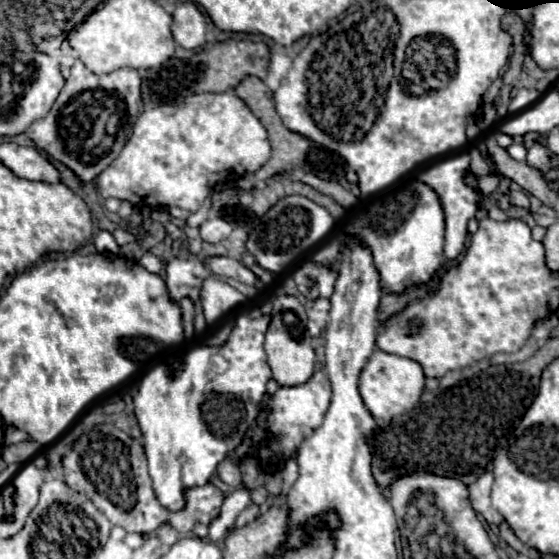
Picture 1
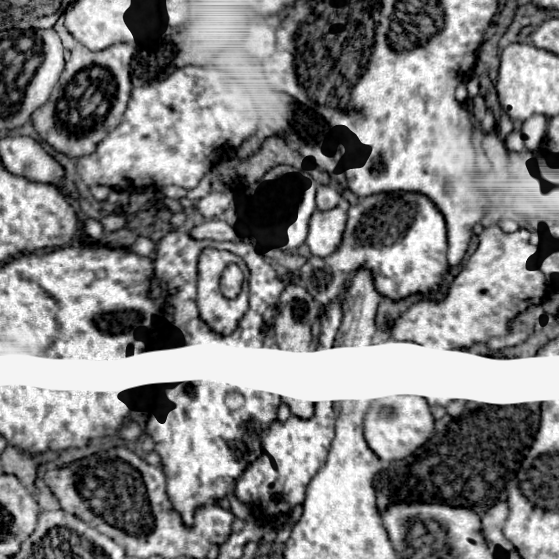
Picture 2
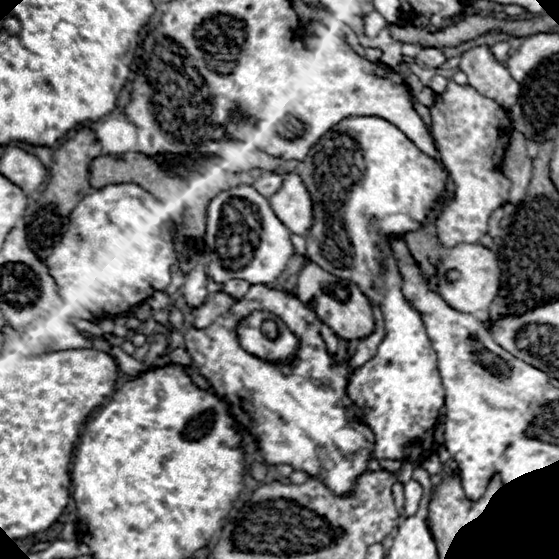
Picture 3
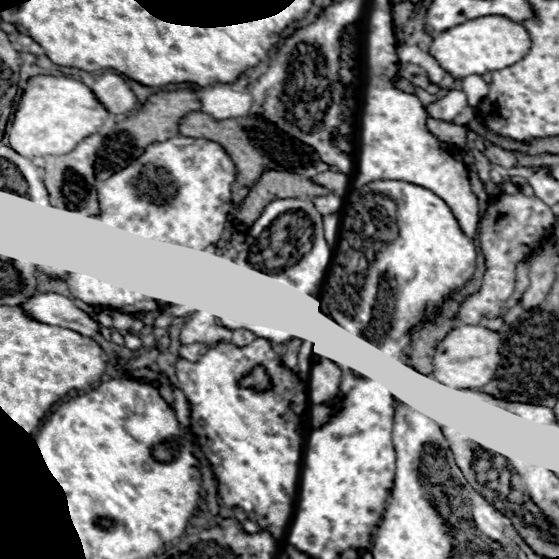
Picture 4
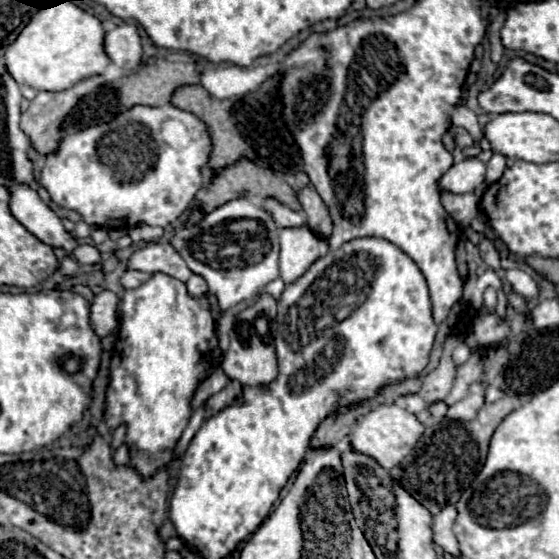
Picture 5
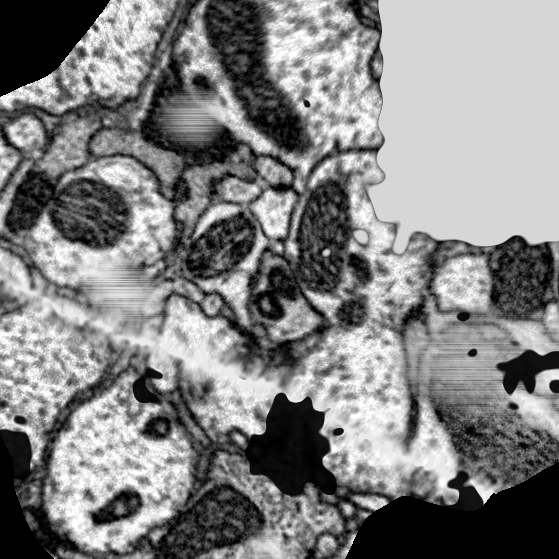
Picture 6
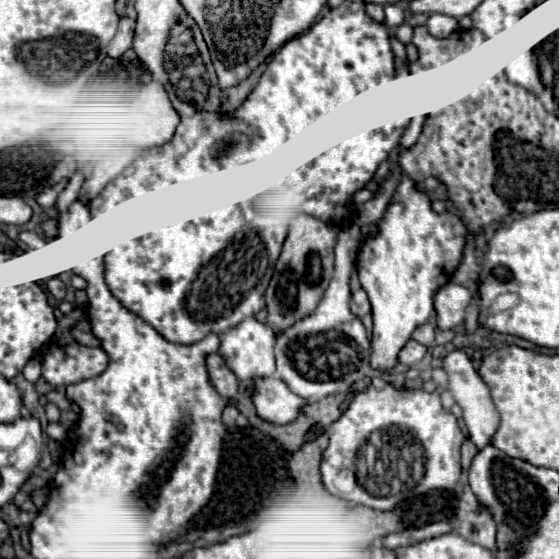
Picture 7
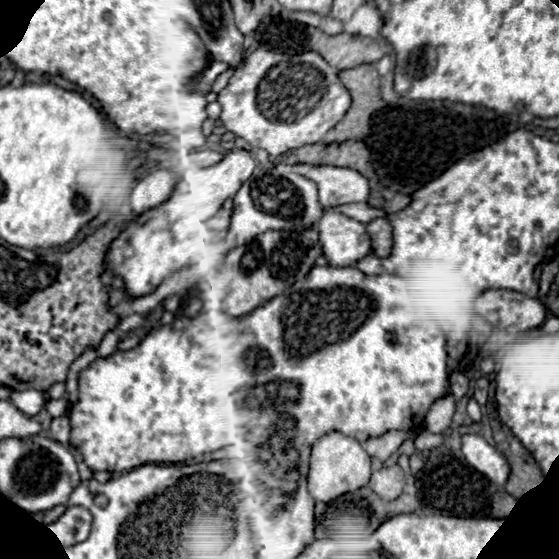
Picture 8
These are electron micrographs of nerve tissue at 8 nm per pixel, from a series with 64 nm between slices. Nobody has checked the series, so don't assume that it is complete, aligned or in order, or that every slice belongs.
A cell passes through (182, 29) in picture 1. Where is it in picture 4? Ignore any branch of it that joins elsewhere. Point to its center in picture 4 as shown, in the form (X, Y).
(111, 90)

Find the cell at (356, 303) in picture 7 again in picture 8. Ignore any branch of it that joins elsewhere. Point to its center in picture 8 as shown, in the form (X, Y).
(219, 222)

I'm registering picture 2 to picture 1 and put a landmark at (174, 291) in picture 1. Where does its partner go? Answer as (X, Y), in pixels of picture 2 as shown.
(169, 262)

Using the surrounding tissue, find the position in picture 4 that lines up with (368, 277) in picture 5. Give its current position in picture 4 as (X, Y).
(387, 215)

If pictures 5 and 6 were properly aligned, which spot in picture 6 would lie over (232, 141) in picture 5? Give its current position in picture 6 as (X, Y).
(172, 159)

